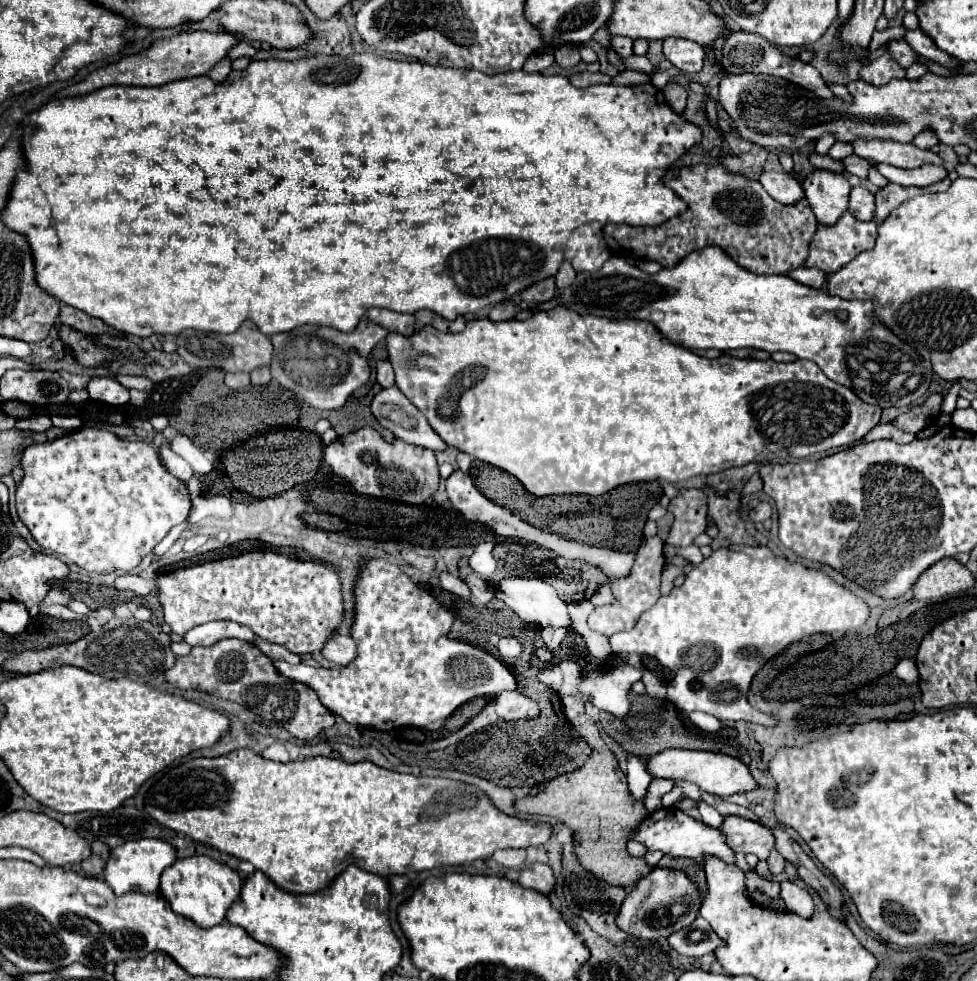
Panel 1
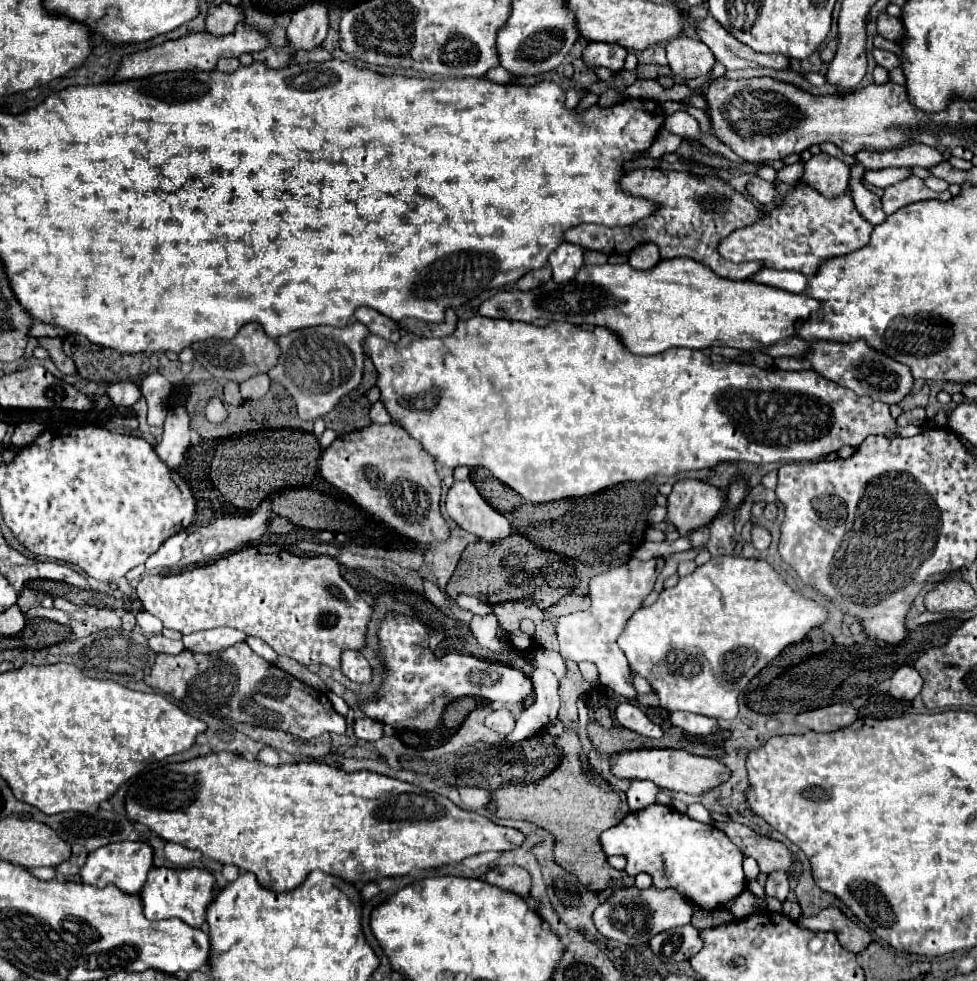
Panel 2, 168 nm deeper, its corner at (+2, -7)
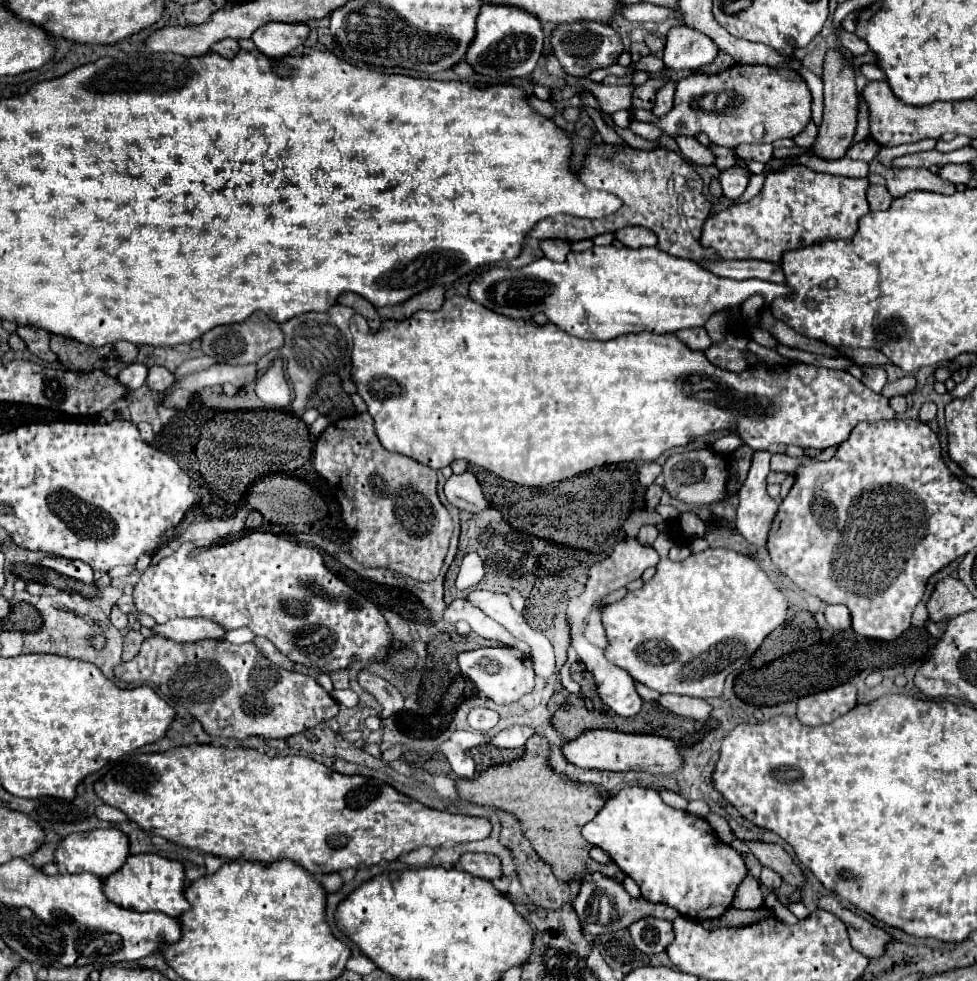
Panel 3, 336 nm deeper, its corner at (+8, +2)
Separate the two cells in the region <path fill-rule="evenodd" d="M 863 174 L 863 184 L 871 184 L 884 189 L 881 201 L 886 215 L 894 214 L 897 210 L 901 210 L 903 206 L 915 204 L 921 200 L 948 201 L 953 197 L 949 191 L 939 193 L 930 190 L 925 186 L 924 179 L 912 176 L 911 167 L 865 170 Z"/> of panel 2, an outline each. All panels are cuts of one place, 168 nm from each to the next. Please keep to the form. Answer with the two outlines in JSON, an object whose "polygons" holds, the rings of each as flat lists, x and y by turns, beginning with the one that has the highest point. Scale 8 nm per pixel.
{"polygons":[[[893,167,884,168,883,170,865,170,862,176,863,184,871,184,877,188,886,189,887,186,895,182,901,182,912,176,911,167]],[[910,176,901,182,887,186,881,197,882,207,886,215,894,214,903,206,915,204,921,200,937,199,948,201,952,199,949,191,933,192,925,186,925,180,917,176]]]}

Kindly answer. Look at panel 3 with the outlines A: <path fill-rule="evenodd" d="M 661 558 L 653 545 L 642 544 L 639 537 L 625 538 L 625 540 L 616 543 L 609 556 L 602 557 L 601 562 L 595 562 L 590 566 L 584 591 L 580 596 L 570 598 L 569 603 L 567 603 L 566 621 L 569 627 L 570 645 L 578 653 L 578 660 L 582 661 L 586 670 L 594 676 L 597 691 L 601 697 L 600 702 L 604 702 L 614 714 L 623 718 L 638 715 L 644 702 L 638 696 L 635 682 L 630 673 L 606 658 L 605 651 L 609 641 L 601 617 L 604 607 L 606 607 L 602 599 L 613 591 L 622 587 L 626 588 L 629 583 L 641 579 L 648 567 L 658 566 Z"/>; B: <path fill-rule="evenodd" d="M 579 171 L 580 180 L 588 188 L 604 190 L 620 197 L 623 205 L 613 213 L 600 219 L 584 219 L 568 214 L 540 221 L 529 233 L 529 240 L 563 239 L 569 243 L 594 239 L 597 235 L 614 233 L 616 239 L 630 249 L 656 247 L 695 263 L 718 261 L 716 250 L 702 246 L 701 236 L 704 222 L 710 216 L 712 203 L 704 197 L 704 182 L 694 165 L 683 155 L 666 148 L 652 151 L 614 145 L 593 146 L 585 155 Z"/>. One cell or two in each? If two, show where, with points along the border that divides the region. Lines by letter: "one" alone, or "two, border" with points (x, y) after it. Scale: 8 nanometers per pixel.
A: one
B: two, border (614, 233), (628, 225), (644, 226), (656, 235), (657, 245)

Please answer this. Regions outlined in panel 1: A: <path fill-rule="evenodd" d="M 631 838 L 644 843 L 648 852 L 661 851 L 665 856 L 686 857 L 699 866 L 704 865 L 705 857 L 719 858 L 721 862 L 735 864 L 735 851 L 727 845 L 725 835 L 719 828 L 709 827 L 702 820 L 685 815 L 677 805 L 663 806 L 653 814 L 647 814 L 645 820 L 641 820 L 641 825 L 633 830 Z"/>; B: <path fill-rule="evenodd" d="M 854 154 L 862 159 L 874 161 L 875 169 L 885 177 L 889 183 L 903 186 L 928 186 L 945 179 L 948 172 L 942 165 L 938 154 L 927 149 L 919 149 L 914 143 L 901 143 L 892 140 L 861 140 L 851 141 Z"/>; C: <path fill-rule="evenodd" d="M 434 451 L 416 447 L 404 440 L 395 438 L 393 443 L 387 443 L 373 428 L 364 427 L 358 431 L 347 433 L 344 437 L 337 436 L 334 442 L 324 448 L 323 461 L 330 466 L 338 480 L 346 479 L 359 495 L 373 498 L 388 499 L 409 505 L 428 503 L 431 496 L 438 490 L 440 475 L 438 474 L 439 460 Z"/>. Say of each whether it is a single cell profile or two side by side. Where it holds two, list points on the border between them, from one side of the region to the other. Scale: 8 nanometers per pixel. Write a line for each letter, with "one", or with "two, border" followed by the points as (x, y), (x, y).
A: one
B: two, border (877, 164), (886, 163), (907, 169), (917, 167), (925, 162), (941, 164)
C: one

